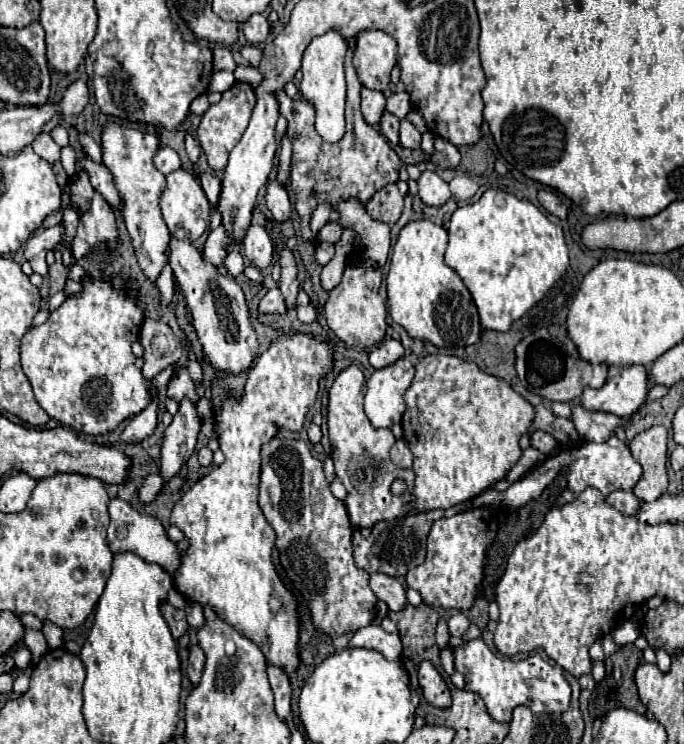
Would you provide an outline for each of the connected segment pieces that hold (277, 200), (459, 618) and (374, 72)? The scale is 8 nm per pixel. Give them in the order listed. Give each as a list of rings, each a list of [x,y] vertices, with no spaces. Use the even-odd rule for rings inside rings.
[[[276,178],[268,180],[268,186],[266,186],[266,206],[268,206],[268,210],[272,212],[272,216],[278,222],[284,222],[290,216],[290,212],[292,212],[292,204],[288,200],[288,192]]]
[[[462,612],[452,615],[447,623],[450,635],[456,637],[463,635],[468,630],[468,626],[470,626],[470,620]]]
[[[364,30],[356,36],[354,66],[366,88],[384,92],[396,64],[396,40],[382,30]]]

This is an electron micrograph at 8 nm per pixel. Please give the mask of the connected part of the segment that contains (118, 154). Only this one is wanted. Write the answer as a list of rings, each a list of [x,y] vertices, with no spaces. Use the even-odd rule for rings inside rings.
[[[102,124],[102,158],[104,166],[114,174],[114,182],[124,200],[122,218],[130,232],[138,264],[150,280],[156,280],[166,264],[164,250],[170,242],[170,230],[160,212],[160,194],[164,192],[164,174],[156,170],[152,158],[158,150],[158,134],[124,128],[120,124]]]

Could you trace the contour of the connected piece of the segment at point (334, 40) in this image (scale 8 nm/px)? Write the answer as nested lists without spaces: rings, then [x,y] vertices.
[[[330,30],[324,36],[318,36],[310,42],[302,58],[302,96],[314,106],[316,112],[316,132],[326,142],[338,142],[344,136],[344,100],[346,100],[346,80],[344,80],[344,56],[346,40]]]

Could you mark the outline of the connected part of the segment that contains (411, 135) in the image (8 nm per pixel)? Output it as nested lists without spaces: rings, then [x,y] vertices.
[[[402,120],[400,124],[400,144],[410,150],[420,148],[420,132],[408,120]]]

